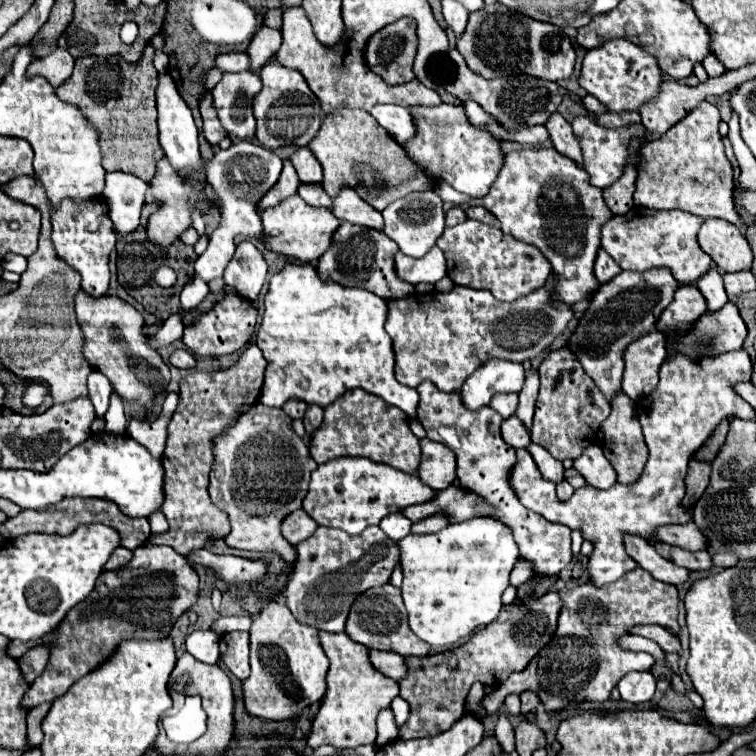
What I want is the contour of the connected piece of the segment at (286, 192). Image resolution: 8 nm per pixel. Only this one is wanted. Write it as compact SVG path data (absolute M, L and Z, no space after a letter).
M286 158L286 160L284 160L284 170L282 170L282 174L280 174L280 178L278 178L278 184L264 196L264 200L260 200L260 210L266 210L266 208L270 208L270 206L276 206L276 204L280 204L284 198L296 194L298 184L300 184L298 174L296 174L292 162Z

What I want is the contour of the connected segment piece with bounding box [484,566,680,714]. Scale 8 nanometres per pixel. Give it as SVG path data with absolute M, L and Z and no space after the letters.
M640 566L612 584L596 586L584 582L576 588L562 588L558 594L562 600L562 612L552 640L532 658L524 672L514 672L496 692L484 698L486 712L500 708L508 694L522 694L526 690L538 694L548 714L556 714L572 704L584 702L600 706L610 698L610 692L616 688L622 676L632 670L650 670L655 662L648 652L620 648L618 638L628 634L628 630L638 624L660 624L670 628L674 634L680 634L680 626L676 622L676 586L652 578Z

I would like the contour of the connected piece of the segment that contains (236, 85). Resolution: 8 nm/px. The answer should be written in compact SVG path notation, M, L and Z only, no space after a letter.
M224 72L212 90L212 104L224 130L238 140L256 136L256 118L252 114L252 98L260 92L262 82L254 72Z

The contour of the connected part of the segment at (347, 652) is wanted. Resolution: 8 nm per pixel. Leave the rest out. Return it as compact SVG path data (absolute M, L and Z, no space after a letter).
M320 632L322 648L330 660L330 670L326 676L328 690L322 700L318 714L314 716L312 730L308 734L308 746L334 746L342 748L358 748L364 744L374 744L376 740L376 716L378 712L388 706L398 696L398 684L376 672L368 658L368 648L350 640L344 632L328 634Z

